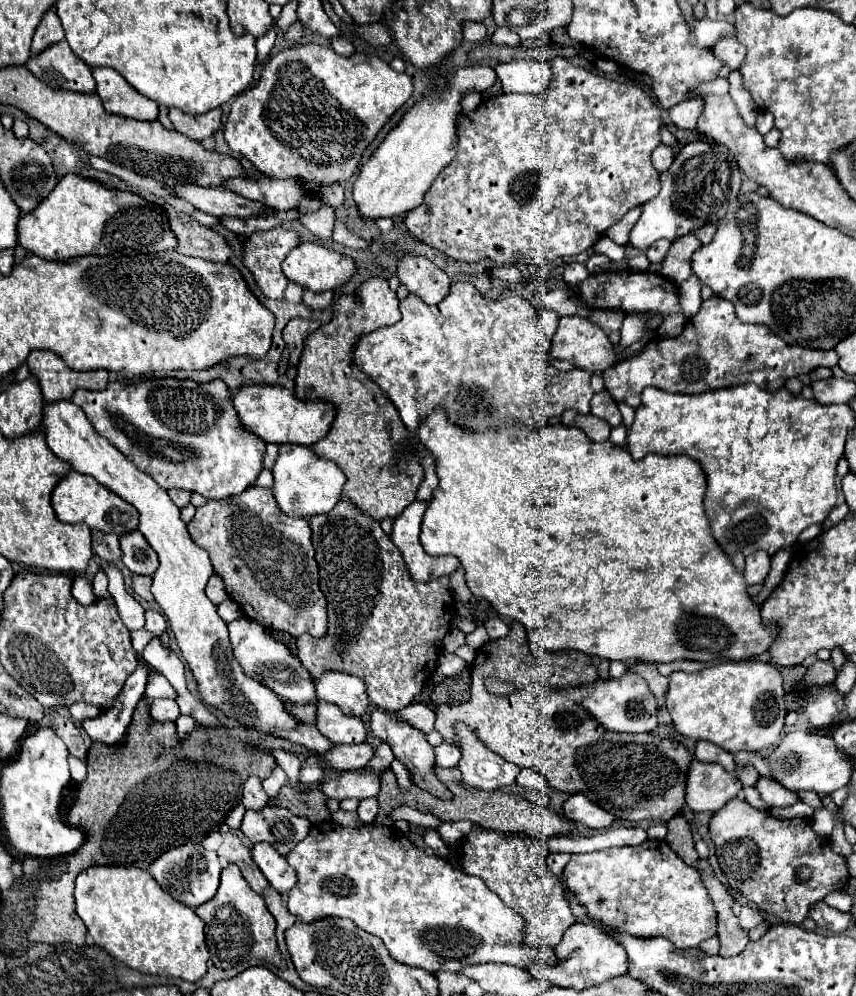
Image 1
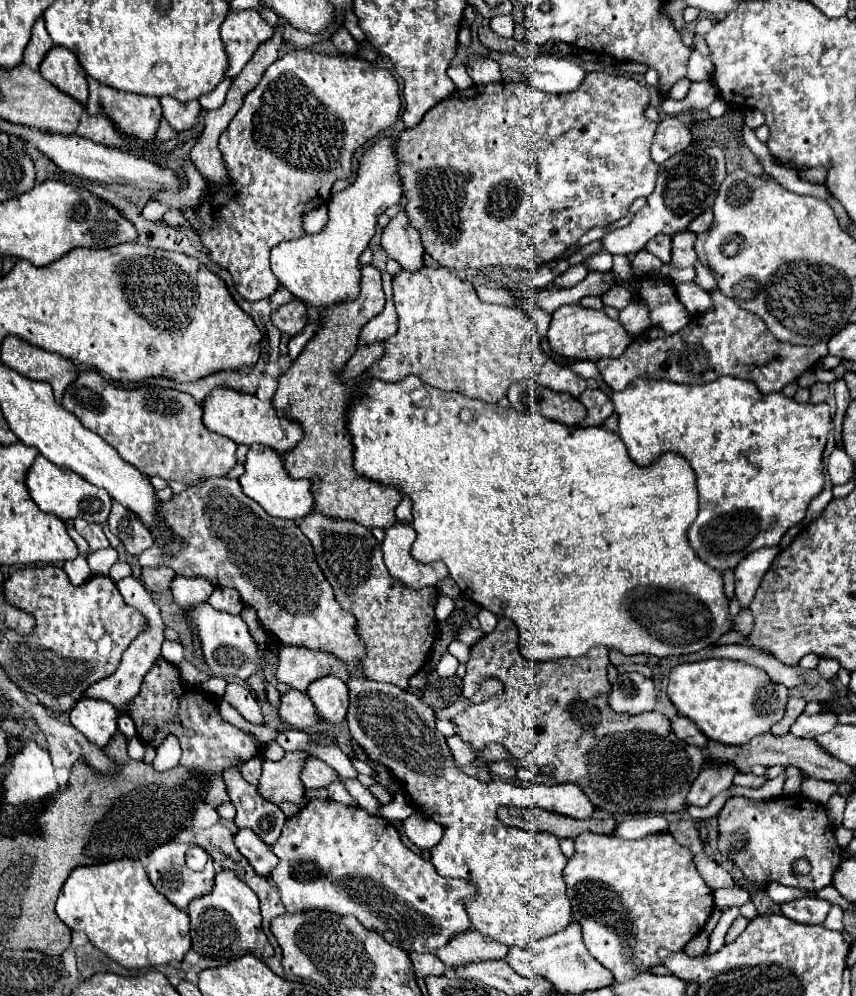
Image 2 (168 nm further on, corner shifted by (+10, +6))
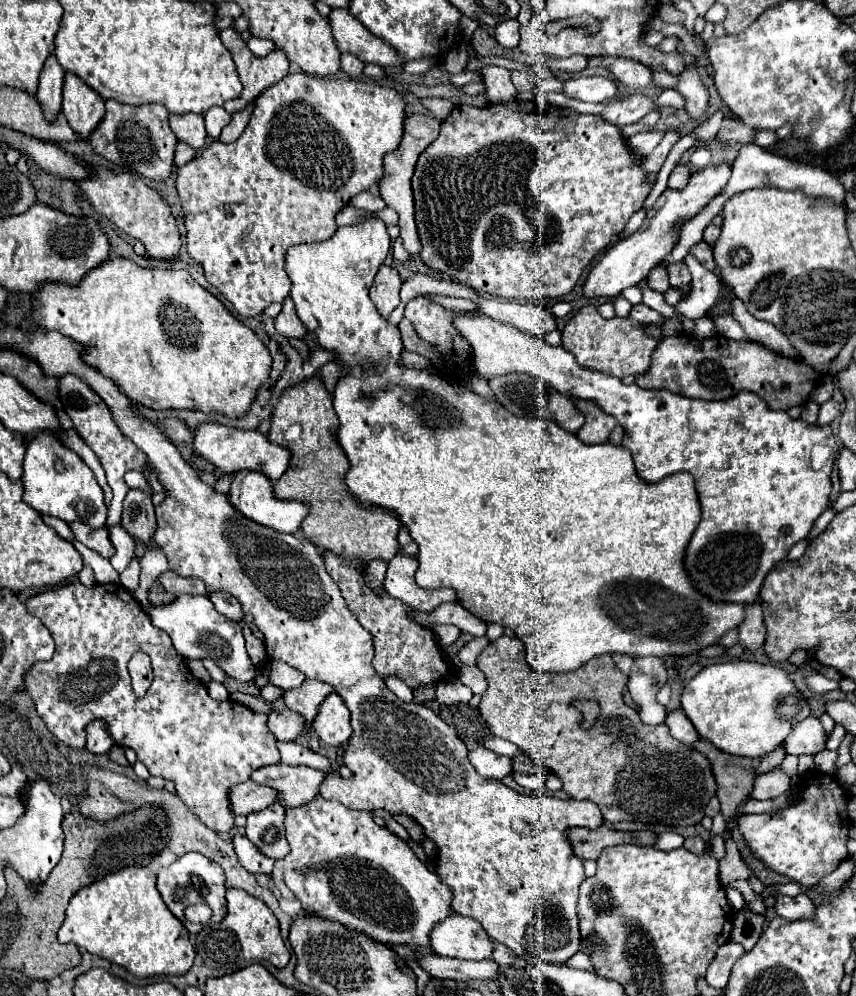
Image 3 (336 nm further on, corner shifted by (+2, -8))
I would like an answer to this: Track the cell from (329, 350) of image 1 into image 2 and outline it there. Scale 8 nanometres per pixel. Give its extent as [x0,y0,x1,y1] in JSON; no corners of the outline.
[272,264,402,528]

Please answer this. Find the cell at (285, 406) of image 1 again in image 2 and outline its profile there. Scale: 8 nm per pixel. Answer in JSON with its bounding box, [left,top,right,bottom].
[202,386,304,454]

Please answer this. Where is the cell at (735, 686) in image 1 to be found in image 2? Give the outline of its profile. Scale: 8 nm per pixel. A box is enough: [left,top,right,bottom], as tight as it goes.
[666,658,788,746]

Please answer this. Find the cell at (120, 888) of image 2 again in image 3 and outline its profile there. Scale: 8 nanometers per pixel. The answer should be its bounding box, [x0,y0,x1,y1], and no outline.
[58,866,196,978]

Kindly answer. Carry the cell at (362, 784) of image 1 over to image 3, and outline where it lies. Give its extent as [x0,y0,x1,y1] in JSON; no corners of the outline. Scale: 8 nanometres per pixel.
[250,762,324,808]

